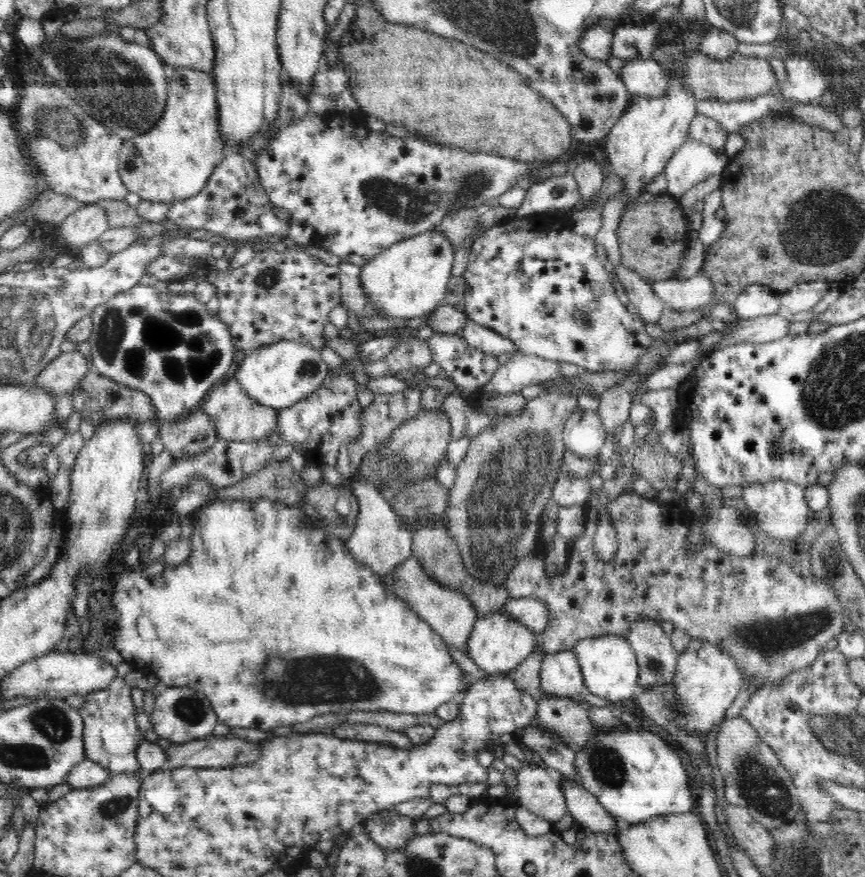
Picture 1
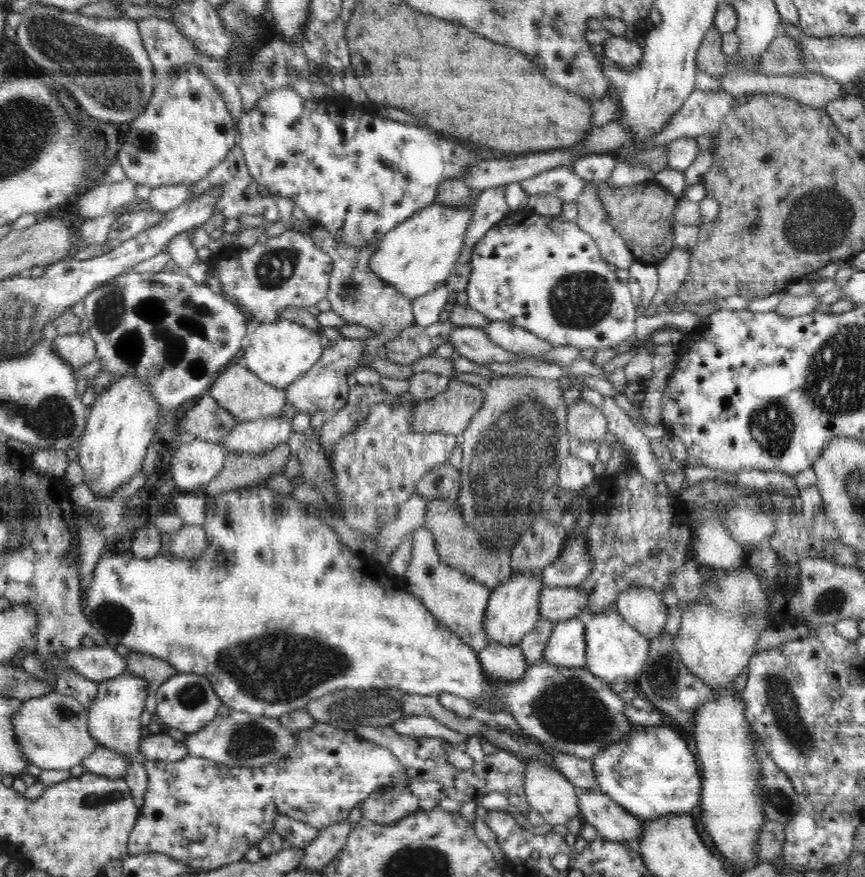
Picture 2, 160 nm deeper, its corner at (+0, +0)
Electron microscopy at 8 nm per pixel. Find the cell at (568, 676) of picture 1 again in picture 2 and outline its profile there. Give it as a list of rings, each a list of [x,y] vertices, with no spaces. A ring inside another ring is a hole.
[[[578,618],[558,621],[553,626],[543,658],[548,663],[566,668],[584,667],[586,664],[586,627]]]

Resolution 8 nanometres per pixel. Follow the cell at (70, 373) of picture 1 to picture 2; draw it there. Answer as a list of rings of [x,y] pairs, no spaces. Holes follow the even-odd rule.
[[[70,334],[70,336],[56,336],[52,349],[76,372],[93,362],[96,358],[96,344],[86,334]]]

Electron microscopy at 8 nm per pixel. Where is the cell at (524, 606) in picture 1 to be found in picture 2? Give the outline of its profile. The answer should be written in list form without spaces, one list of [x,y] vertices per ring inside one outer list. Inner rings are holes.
[[[543,585],[538,601],[540,601],[540,617],[550,619],[553,623],[588,616],[586,613],[588,593],[582,591],[578,585],[569,587]]]

